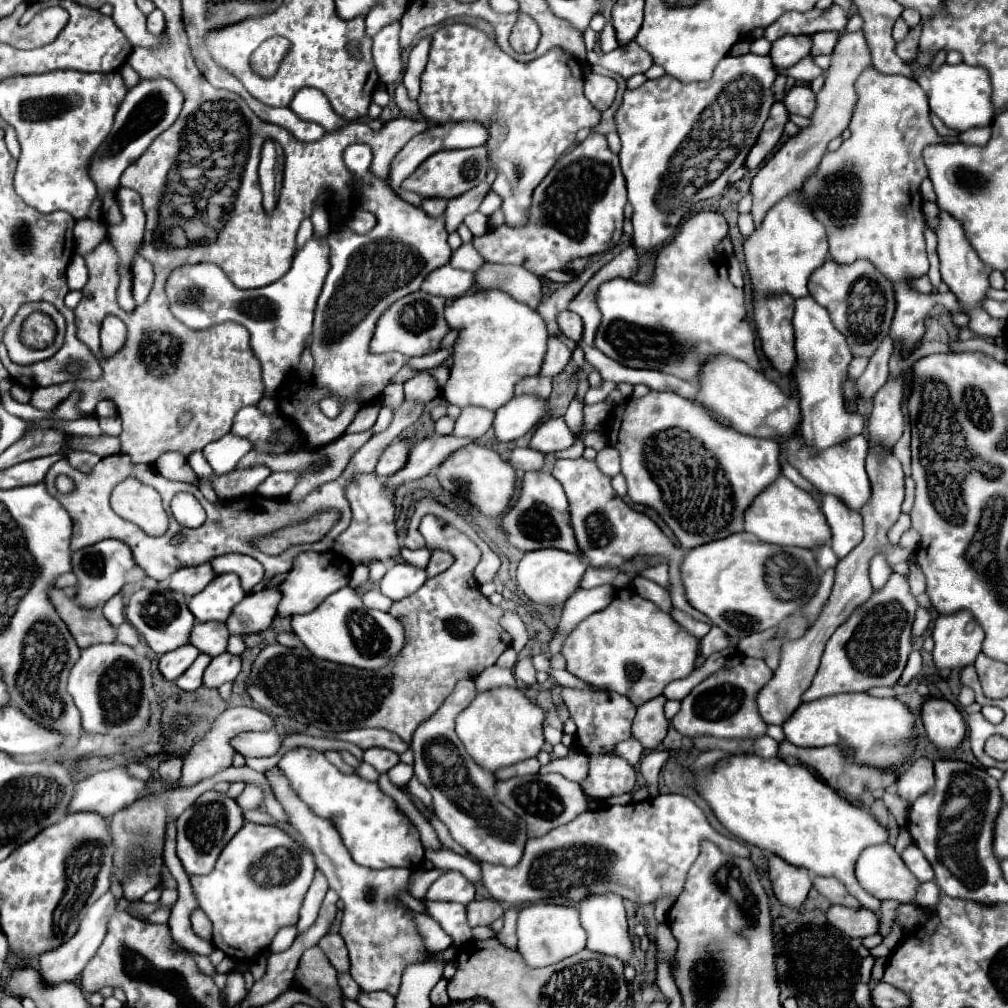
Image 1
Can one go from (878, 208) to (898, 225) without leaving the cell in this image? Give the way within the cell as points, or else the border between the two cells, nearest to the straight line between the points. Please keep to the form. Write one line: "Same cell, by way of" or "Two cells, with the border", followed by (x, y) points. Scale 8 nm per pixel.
Same cell, by way of (887, 217)

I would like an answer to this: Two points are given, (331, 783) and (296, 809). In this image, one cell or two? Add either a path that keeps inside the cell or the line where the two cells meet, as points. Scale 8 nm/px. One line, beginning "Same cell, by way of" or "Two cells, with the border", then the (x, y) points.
Two cells, with the border (292, 788), (301, 798), (301, 801), (304, 801), (305, 805), (308, 805), (309, 809), (312, 809), (313, 813), (318, 814), (319, 817)

